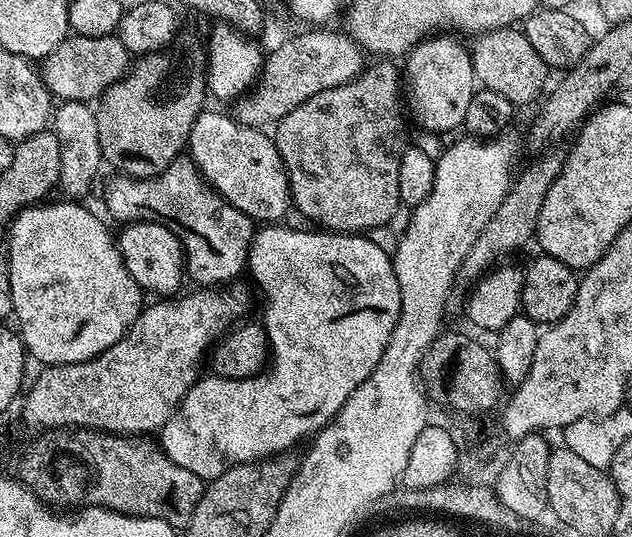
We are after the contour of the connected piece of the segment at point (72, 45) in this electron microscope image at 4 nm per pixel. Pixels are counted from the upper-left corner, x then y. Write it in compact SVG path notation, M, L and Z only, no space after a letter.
M69 34L62 45L42 61L44 83L53 96L60 101L76 99L79 103L99 100L104 90L119 83L129 70L130 53L115 34L106 37Z

